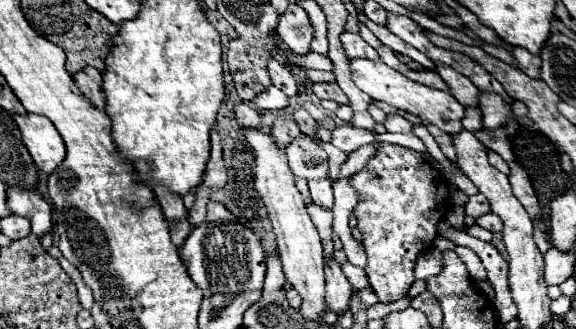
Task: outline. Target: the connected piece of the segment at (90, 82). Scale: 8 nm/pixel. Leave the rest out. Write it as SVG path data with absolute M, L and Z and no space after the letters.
M84 68L74 76L78 90L96 106L104 108L104 92L102 92L102 72L96 68Z

